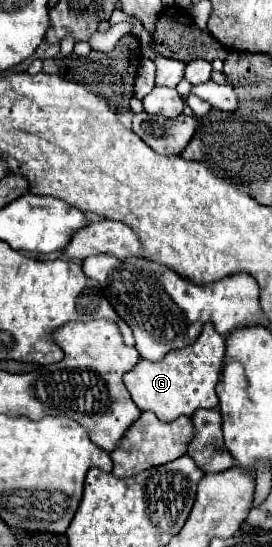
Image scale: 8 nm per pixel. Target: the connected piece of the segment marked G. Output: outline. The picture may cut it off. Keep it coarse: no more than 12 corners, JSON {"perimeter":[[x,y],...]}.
{"perimeter":[[225,339],[197,341],[123,375],[161,421],[215,409]]}

